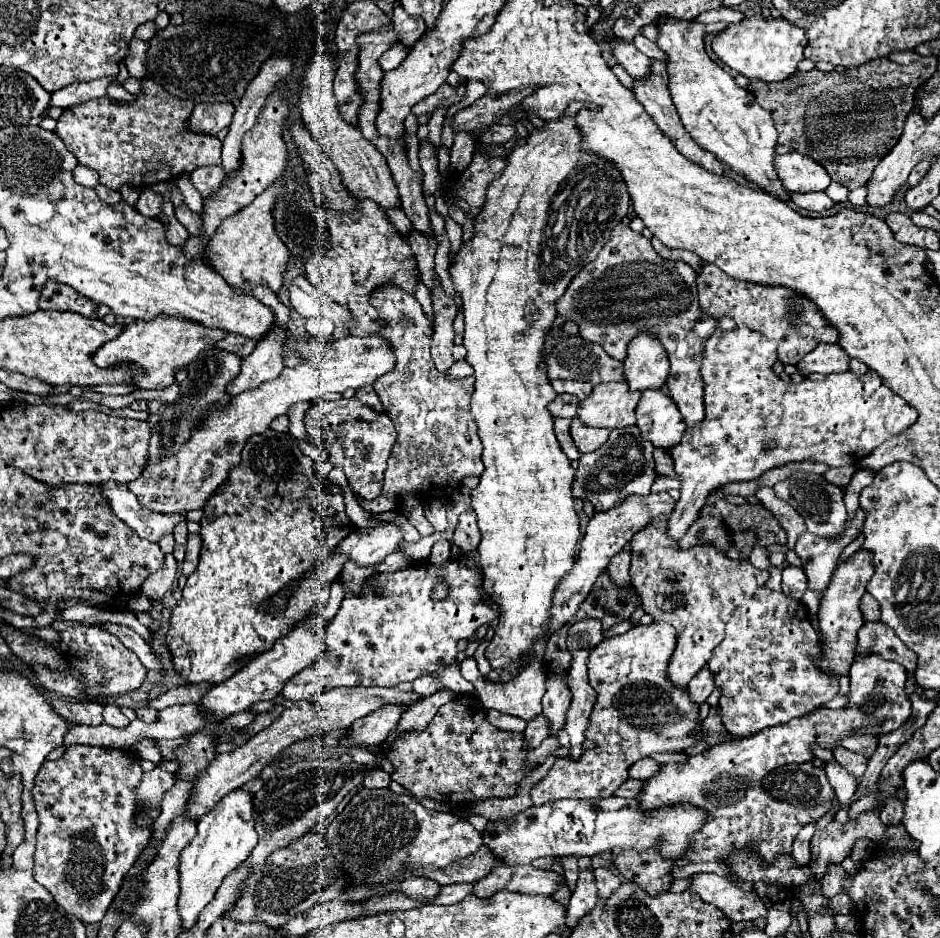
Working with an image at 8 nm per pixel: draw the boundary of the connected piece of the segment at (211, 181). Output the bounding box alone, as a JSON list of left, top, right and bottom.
[191,166,225,198]

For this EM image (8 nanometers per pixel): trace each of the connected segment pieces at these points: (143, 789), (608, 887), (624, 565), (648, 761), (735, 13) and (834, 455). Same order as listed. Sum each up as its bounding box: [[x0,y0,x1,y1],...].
[[139,768,175,824],[595,868,621,900],[609,550,631,586],[629,758,659,780],[697,8,745,24],[667,326,917,540]]

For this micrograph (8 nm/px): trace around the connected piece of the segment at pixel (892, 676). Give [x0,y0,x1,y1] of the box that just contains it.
[847,654,911,736]

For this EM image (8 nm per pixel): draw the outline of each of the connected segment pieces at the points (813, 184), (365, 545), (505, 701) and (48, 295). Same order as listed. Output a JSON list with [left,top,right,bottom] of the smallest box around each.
[[775,152,831,192],[337,522,403,566],[461,658,545,720],[39,280,111,318]]

